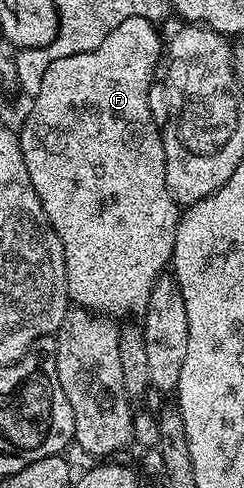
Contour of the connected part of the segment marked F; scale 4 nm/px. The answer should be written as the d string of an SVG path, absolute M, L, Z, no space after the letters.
M131 17L126 18L125 22L121 23L121 26L117 26L115 30L110 31L109 36L105 38L101 46L98 46L95 50L90 50L89 53L74 54L67 58L60 58L55 62L51 62L48 65L48 69L45 70L44 78L41 80L41 90L30 101L31 113L27 116L27 121L23 124L23 129L18 129L17 135L19 138L19 145L21 146L21 154L23 155L23 161L25 162L25 170L29 170L29 182L33 182L33 190L37 190L37 198L41 198L41 206L45 210L45 214L49 218L49 222L53 226L53 230L61 238L61 250L65 254L65 270L67 271L67 295L72 305L87 309L87 311L101 316L110 318L119 318L117 316L127 316L123 318L131 318L134 314L142 313L149 302L149 294L153 290L156 280L160 276L164 275L165 269L171 263L171 255L173 254L173 246L175 245L175 239L177 238L177 226L179 225L179 218L181 215L181 205L175 196L169 190L167 185L167 167L165 166L165 150L163 149L163 133L160 125L151 117L151 111L149 110L149 90L153 81L156 79L155 67L160 67L161 57L165 52L165 40L164 37L159 37L158 27L154 23L146 20L143 17Z

